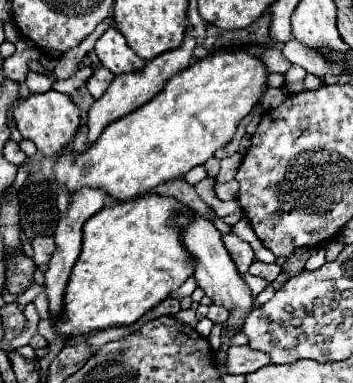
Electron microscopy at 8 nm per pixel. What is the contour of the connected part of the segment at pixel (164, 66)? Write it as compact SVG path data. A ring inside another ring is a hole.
M186 33L186 39L184 39L182 47L178 47L176 51L168 51L168 53L158 55L156 59L152 59L150 63L146 63L146 67L142 71L138 71L138 73L126 73L126 75L114 77L114 81L108 87L108 91L98 101L94 101L92 107L90 107L90 111L88 111L88 143L86 143L86 147L90 147L100 137L100 133L104 131L104 127L108 127L116 119L122 119L124 115L136 111L138 107L146 105L154 95L158 95L158 91L164 87L164 83L172 75L184 71L190 65L194 47L196 47L196 39L190 33Z

